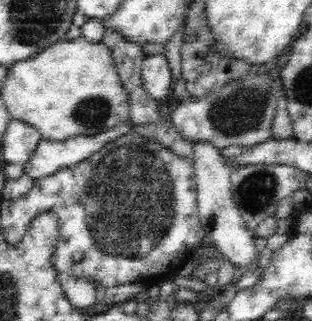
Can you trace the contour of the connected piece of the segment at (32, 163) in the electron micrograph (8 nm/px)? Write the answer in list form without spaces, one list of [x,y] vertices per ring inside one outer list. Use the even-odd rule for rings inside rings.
[[[121,125],[116,129],[96,135],[76,135],[71,139],[60,141],[42,137],[36,142],[36,148],[30,152],[30,156],[22,162],[22,170],[24,174],[33,179],[52,174],[68,164],[76,164],[78,160],[84,160],[88,154],[92,154],[100,146],[104,146],[106,140],[110,140],[118,134],[124,134],[132,127],[133,125]]]

